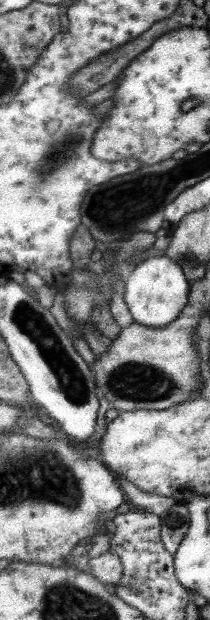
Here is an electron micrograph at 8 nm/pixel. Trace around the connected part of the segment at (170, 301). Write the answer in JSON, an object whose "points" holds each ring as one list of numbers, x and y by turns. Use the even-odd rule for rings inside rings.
{"points":[[166,256,149,257,136,265,124,282,124,287,124,301,134,321,146,327,168,326,180,317,192,295,192,283,182,272,181,264]]}

